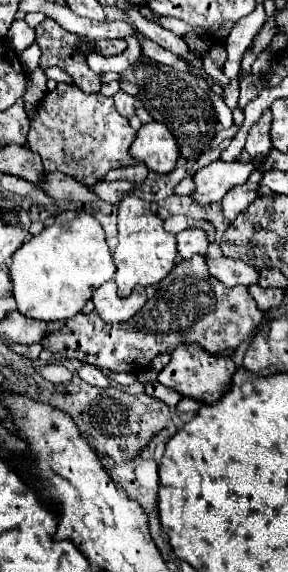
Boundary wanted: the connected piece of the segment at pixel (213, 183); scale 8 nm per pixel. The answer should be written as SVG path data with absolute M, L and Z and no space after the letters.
M222 160L210 162L202 170L194 174L196 190L190 194L190 198L196 204L208 204L208 202L220 202L222 196L238 184L244 184L254 170L254 164L244 162L232 162L226 164Z

